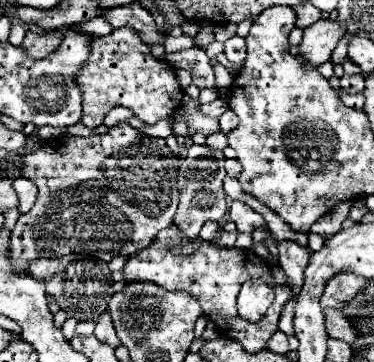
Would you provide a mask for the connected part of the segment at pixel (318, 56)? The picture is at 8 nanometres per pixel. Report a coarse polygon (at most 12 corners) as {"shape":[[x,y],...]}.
{"shape":[[318,19],[304,29],[298,57],[320,67],[330,55],[344,27]]}

